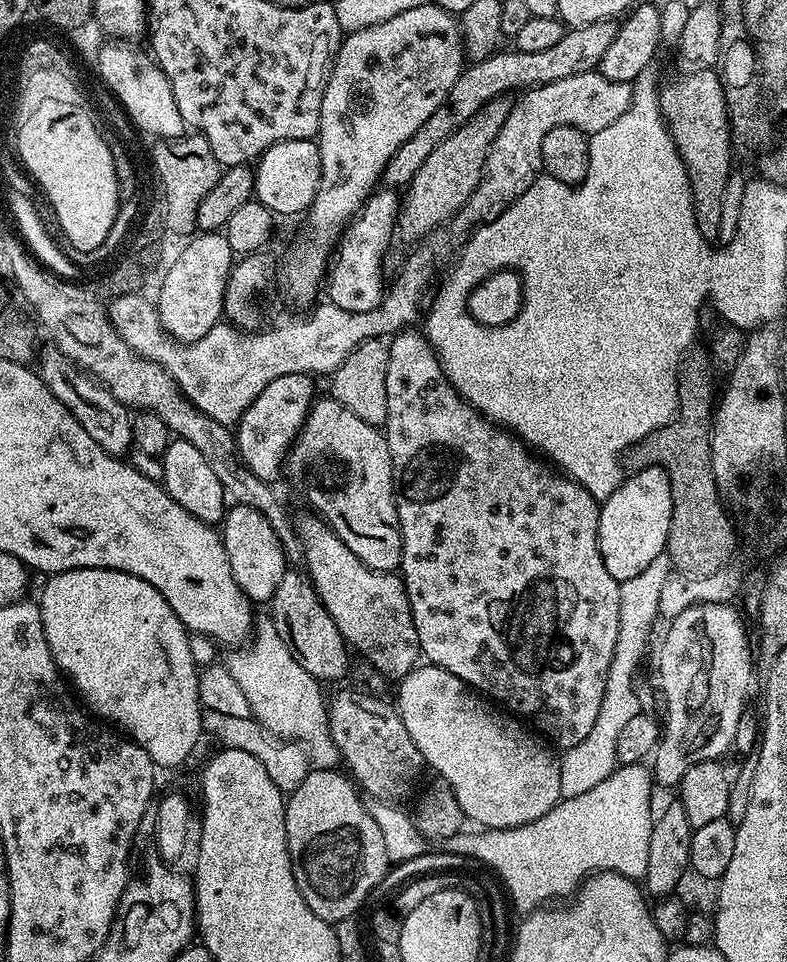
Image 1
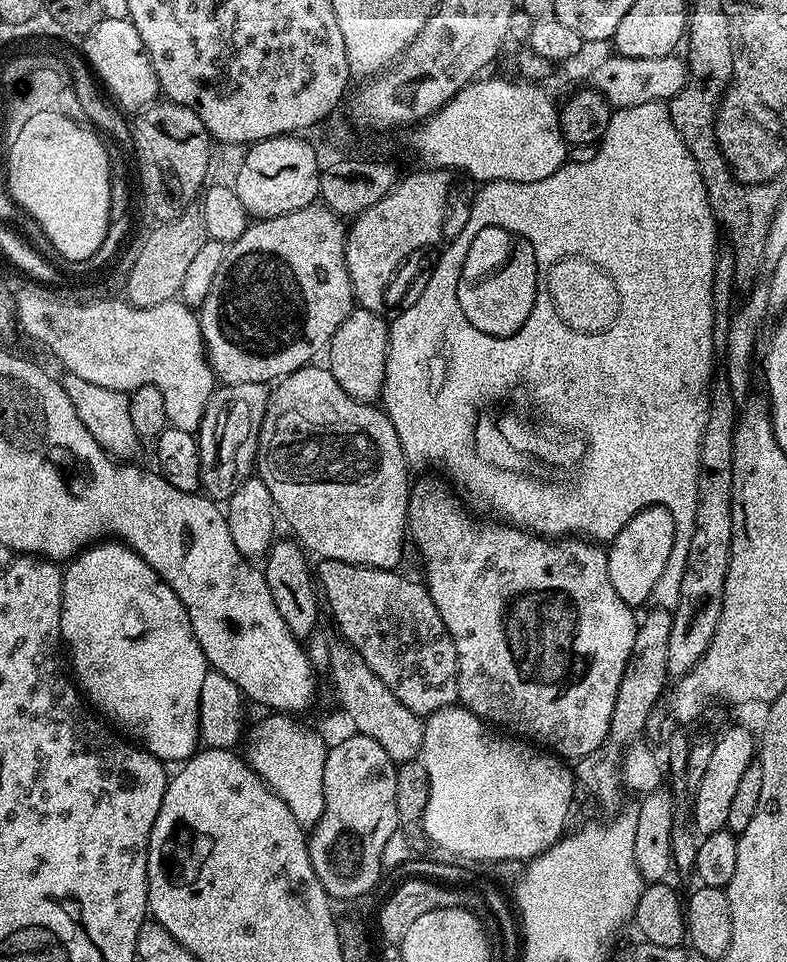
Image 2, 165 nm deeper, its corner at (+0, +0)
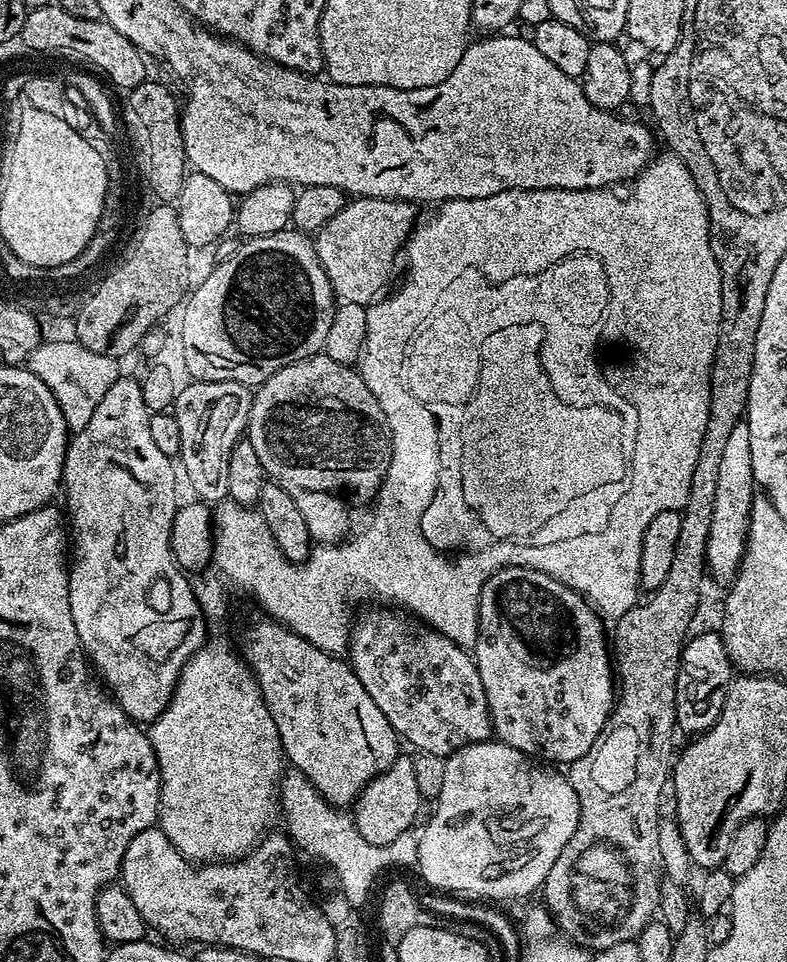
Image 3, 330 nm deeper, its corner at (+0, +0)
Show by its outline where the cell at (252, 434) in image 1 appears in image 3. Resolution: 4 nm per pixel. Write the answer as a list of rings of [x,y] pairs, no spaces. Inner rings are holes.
[[[192,380],[185,388],[183,385],[177,391],[174,415],[182,437],[178,464],[181,464],[179,467],[182,469],[183,479],[185,476],[189,486],[200,495],[197,497],[209,505],[216,506],[228,500],[228,459],[234,446],[248,431],[253,395],[253,389],[249,385],[233,380]]]

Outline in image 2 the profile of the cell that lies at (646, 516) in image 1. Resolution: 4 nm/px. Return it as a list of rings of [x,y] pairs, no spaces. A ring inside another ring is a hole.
[[[652,504],[644,508],[638,514],[634,514],[634,518],[630,518],[630,522],[622,526],[622,530],[618,530],[616,537],[607,545],[606,551],[610,582],[614,590],[618,590],[618,598],[622,598],[622,602],[639,606],[644,603],[647,605],[651,601],[654,582],[658,582],[658,577],[662,575],[662,569],[666,567],[666,558],[670,558],[670,546],[674,546],[674,518],[670,510],[666,510],[662,504]]]

